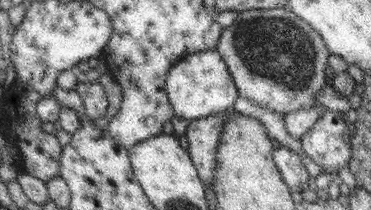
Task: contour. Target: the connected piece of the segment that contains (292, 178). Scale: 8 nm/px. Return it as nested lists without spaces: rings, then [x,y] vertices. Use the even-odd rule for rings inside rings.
[[[279,145],[273,148],[271,154],[277,171],[289,191],[300,193],[307,189],[308,173],[302,165],[300,157],[294,151],[286,146]],[[301,188],[303,188],[302,191]]]

